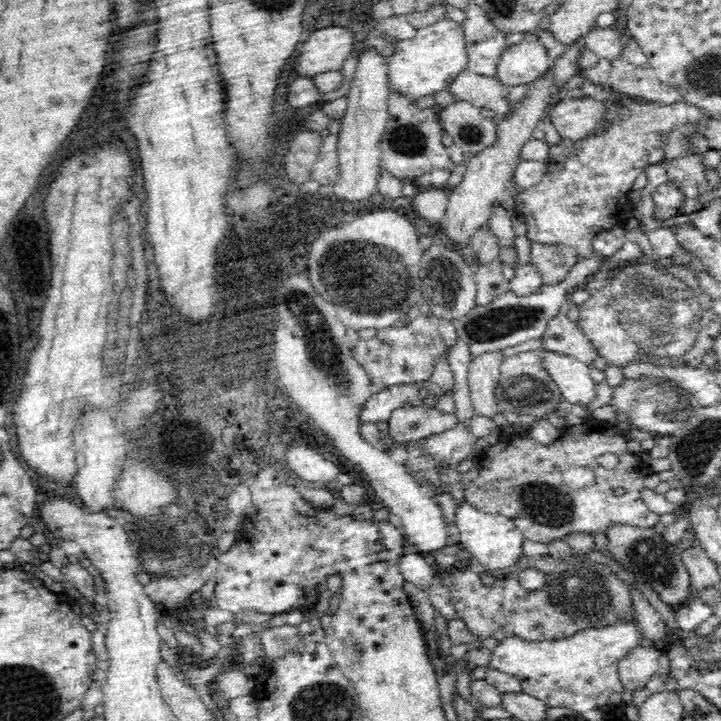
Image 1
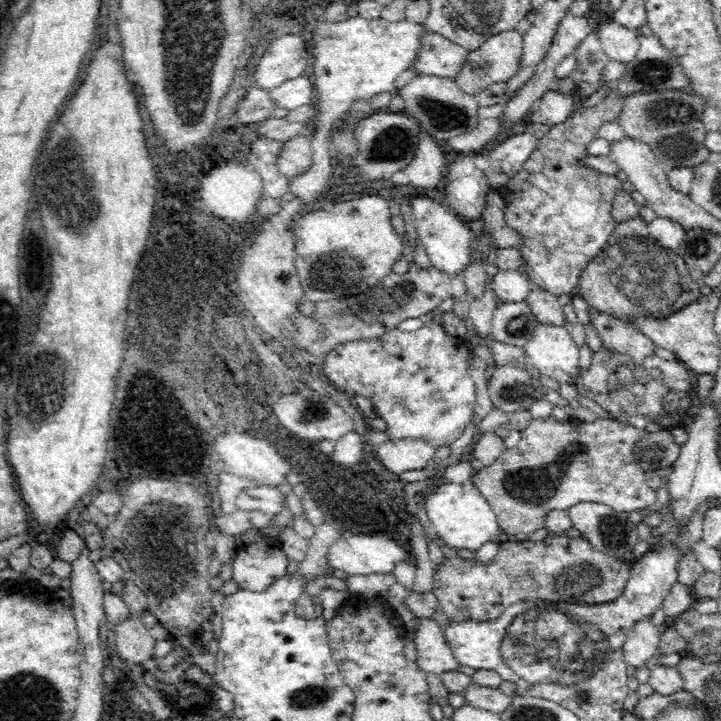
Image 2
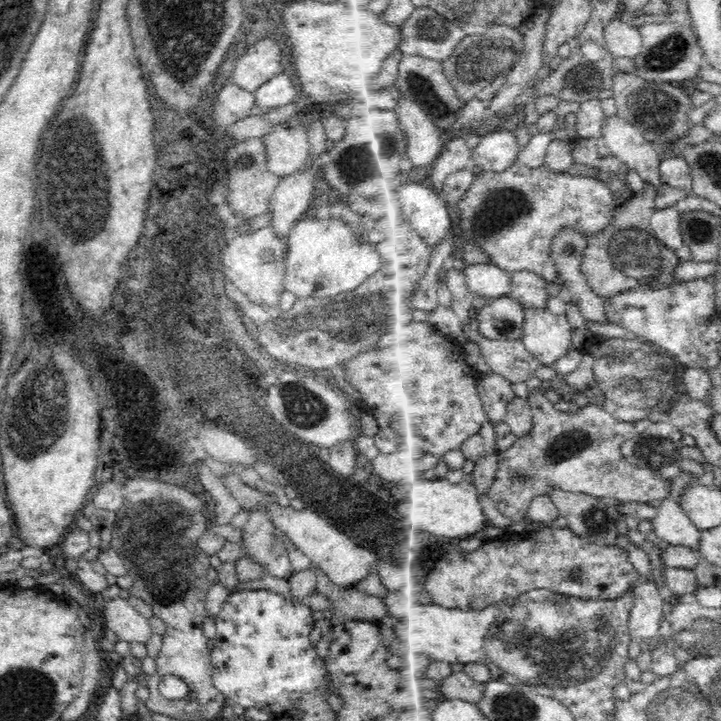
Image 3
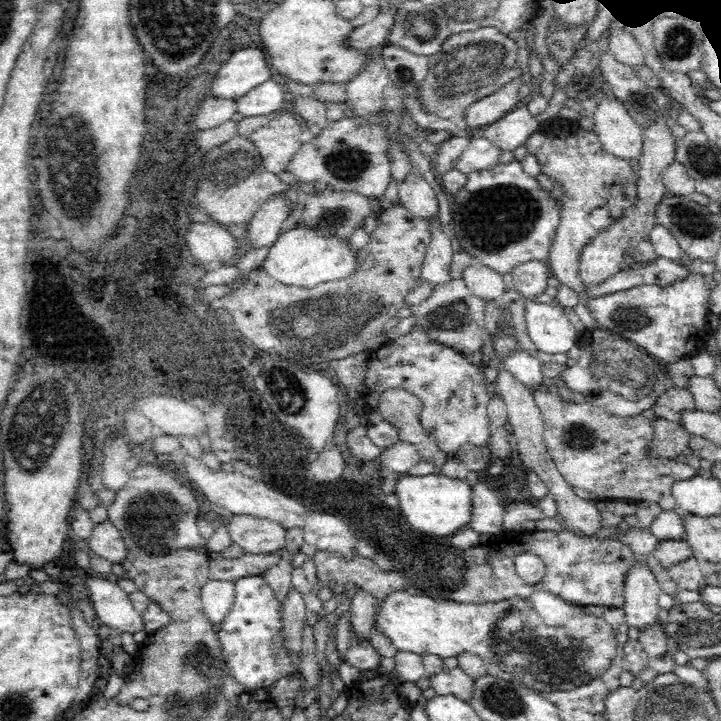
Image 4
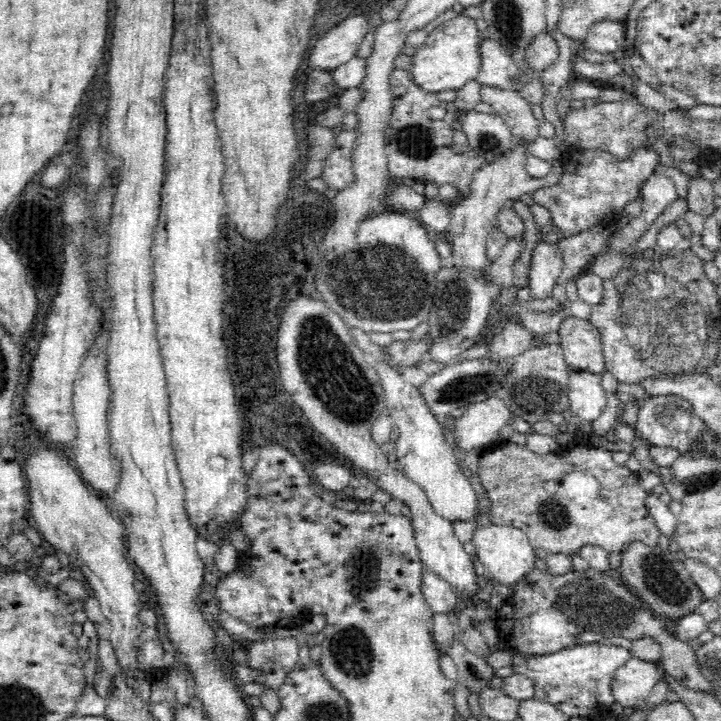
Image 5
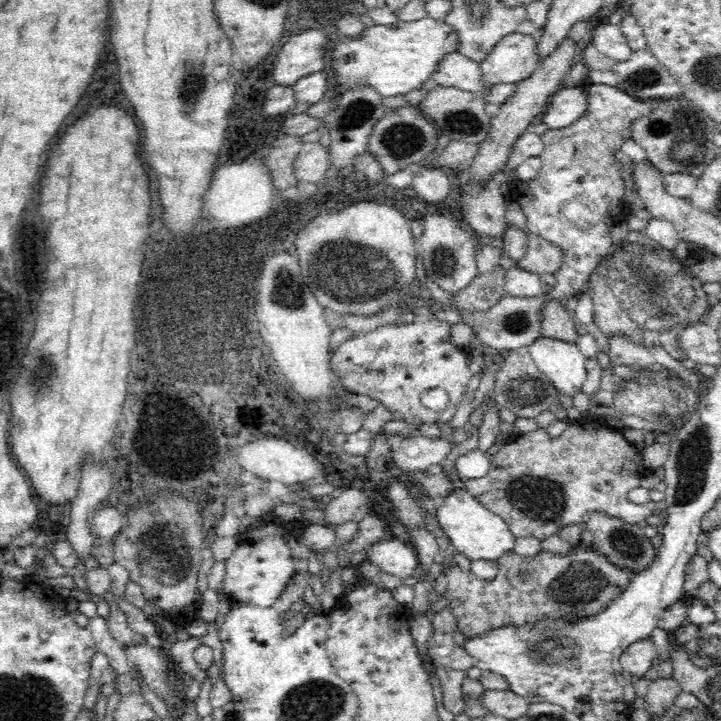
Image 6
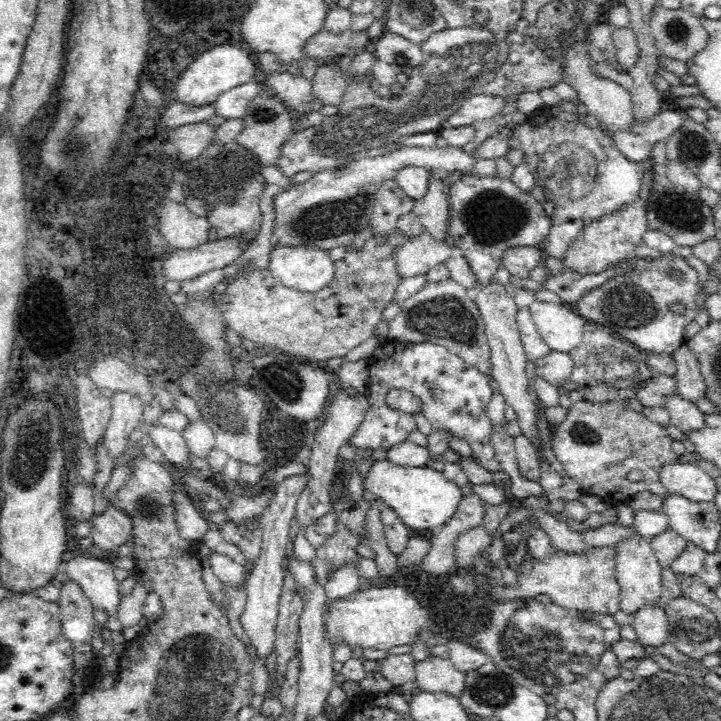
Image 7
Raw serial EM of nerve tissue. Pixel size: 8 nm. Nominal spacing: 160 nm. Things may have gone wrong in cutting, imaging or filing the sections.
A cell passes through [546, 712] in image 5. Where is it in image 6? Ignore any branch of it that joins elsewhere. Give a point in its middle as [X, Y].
[505, 704]

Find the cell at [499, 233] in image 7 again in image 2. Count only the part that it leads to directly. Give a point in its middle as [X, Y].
[566, 216]

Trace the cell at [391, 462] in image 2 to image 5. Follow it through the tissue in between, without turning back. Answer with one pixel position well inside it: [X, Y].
[478, 428]

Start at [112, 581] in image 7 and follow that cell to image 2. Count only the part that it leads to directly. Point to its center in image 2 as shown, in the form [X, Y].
[134, 644]

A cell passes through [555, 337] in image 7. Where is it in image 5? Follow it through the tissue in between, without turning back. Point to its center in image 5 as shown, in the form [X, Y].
[587, 394]

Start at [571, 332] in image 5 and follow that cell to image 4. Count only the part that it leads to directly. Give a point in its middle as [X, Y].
[530, 280]

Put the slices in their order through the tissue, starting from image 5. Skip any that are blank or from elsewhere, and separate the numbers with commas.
5, 1, 6, 2, 3, 4, 7

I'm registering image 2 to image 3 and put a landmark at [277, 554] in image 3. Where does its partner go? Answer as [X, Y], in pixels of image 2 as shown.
[277, 547]

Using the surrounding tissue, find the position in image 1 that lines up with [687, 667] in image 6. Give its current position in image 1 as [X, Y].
[689, 664]

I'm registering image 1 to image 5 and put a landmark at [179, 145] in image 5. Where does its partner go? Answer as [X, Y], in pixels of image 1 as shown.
[181, 147]

